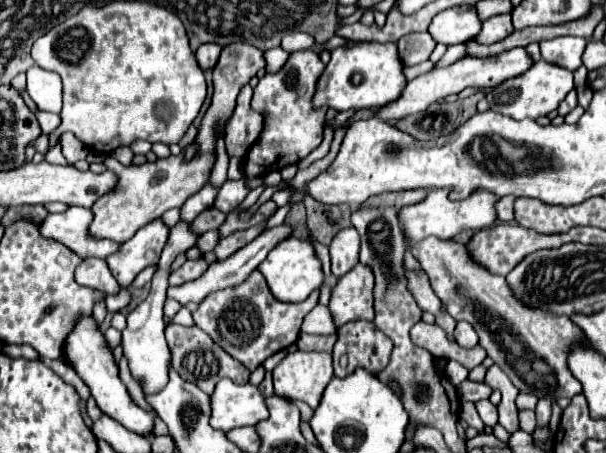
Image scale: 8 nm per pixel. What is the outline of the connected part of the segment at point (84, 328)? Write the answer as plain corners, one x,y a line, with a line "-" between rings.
84,318
74,326
70,336
66,338
64,356
66,356
68,364
72,364
72,368
78,372
78,376
88,384
88,388
90,388
90,392
92,392
92,396
94,396
94,400
102,412
106,412
108,416
118,420
130,432
136,432
142,436
148,436
152,432
154,412
146,412
146,410
138,408
132,402
132,398
128,396
126,386
122,384
122,380
118,376
118,366
114,364
112,352
106,348
106,342
104,342
102,332
98,330
94,318

